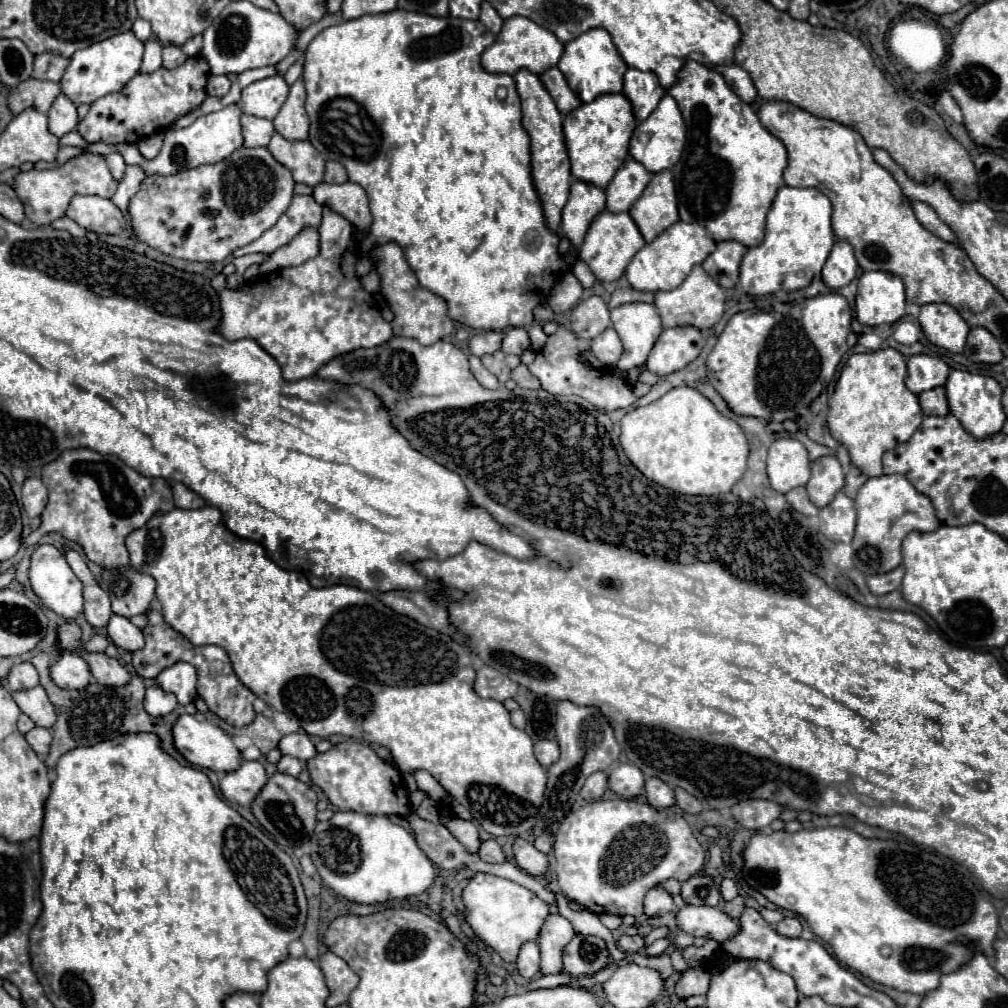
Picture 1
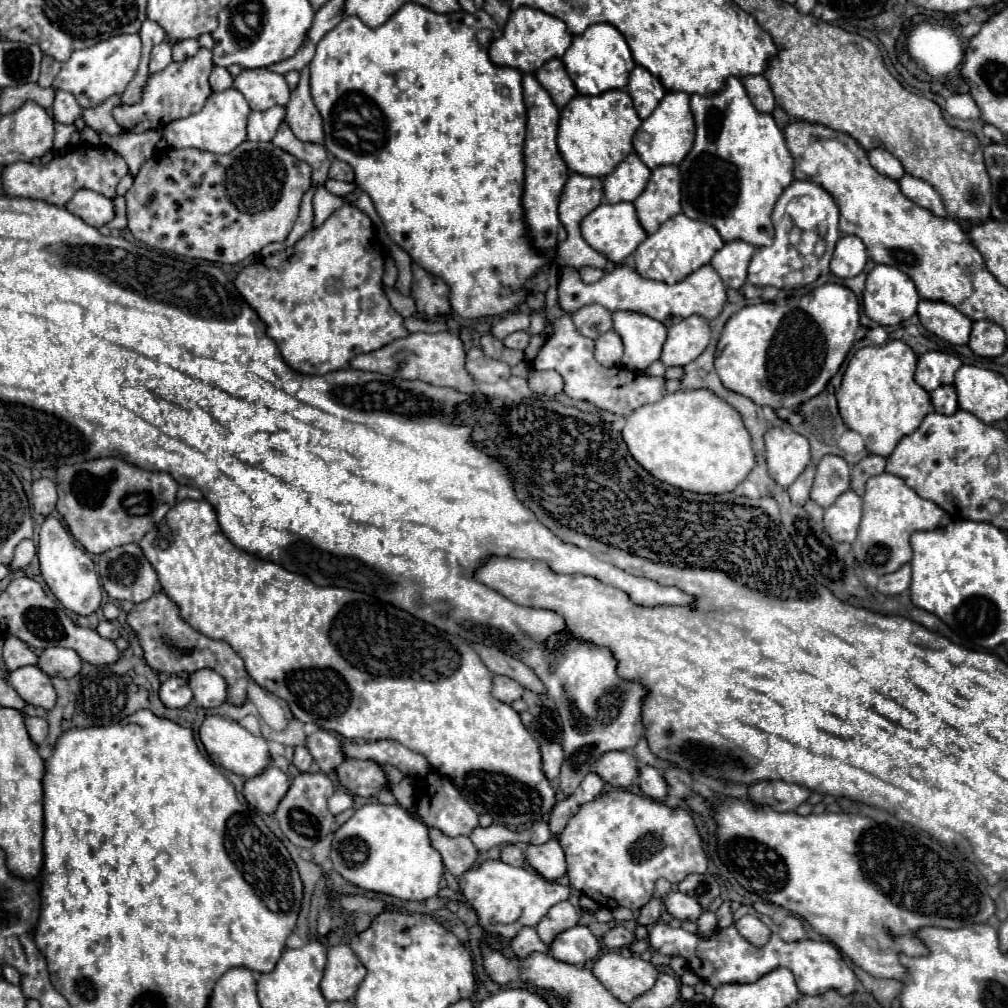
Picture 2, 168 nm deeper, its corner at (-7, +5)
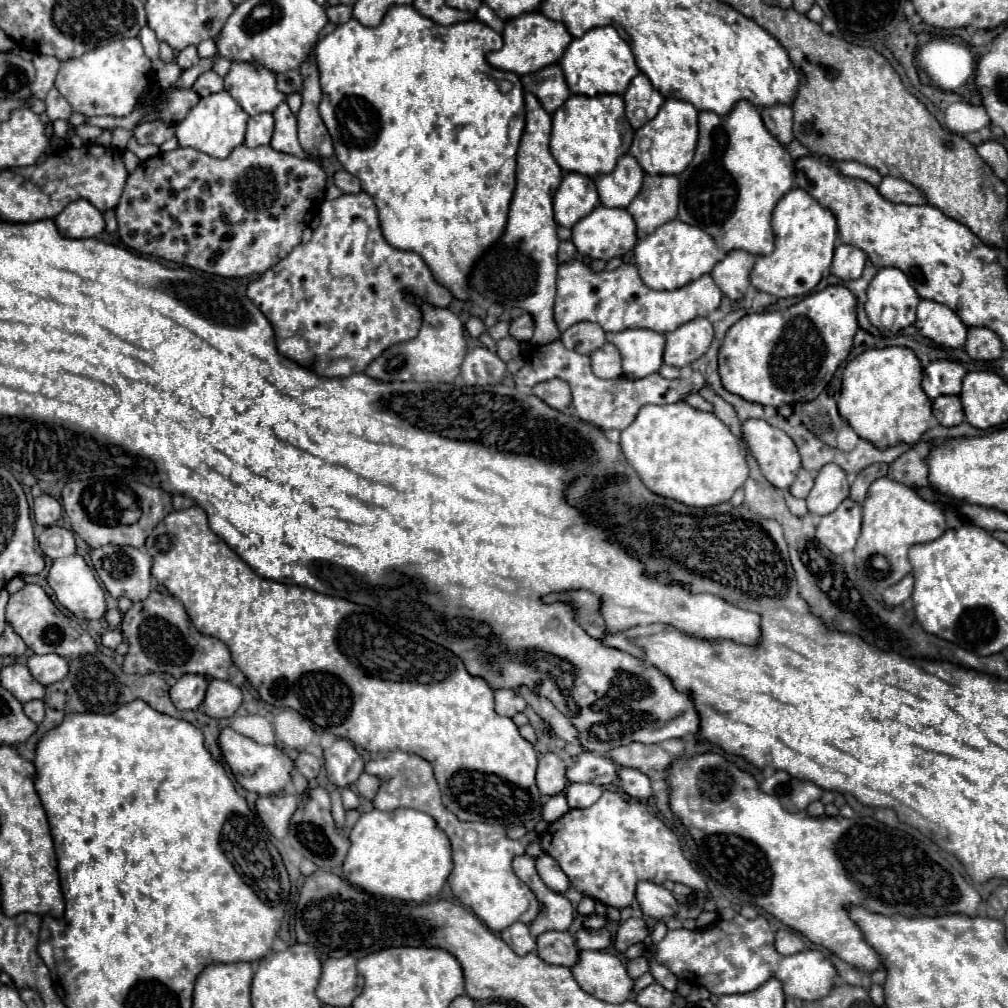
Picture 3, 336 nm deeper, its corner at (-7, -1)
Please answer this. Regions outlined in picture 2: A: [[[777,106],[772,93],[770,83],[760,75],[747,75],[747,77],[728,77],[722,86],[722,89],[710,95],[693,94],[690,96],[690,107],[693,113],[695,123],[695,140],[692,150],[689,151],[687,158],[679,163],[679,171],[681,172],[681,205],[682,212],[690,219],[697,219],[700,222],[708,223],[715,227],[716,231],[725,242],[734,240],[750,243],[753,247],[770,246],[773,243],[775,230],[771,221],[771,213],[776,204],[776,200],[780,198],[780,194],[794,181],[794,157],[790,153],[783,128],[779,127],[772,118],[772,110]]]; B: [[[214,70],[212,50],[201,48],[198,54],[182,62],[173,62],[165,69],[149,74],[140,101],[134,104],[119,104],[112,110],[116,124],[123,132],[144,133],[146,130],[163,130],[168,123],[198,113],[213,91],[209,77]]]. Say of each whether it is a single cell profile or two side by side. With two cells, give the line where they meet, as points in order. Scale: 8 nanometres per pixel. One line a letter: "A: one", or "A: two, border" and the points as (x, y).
A: two, border (741, 78), (740, 82), (749, 100), (759, 110), (770, 113)
B: one

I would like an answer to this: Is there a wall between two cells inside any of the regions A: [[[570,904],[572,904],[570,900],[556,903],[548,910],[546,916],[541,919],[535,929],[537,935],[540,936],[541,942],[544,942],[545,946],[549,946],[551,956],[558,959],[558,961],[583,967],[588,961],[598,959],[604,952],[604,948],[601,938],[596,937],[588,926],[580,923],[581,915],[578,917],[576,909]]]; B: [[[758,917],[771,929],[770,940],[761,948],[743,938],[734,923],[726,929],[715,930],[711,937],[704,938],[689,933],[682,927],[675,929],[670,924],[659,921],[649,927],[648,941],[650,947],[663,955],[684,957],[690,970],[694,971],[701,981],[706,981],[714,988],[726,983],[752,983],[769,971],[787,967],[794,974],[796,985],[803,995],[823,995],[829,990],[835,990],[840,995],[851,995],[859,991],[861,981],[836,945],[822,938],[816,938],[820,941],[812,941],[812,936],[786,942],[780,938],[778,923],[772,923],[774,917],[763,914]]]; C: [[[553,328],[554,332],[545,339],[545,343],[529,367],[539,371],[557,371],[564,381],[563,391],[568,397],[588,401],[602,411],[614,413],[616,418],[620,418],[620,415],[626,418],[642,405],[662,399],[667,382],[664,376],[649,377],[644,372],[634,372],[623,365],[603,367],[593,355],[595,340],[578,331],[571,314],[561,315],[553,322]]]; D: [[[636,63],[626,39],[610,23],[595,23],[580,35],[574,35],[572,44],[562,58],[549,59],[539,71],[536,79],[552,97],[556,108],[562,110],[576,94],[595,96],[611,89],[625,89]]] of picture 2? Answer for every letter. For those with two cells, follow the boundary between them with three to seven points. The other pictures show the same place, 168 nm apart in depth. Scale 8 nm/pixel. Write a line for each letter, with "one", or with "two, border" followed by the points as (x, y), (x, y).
A: two, border (579, 924), (564, 930), (551, 943), (551, 946)
B: one
C: one
D: two, border (561, 58), (560, 60), (578, 93)

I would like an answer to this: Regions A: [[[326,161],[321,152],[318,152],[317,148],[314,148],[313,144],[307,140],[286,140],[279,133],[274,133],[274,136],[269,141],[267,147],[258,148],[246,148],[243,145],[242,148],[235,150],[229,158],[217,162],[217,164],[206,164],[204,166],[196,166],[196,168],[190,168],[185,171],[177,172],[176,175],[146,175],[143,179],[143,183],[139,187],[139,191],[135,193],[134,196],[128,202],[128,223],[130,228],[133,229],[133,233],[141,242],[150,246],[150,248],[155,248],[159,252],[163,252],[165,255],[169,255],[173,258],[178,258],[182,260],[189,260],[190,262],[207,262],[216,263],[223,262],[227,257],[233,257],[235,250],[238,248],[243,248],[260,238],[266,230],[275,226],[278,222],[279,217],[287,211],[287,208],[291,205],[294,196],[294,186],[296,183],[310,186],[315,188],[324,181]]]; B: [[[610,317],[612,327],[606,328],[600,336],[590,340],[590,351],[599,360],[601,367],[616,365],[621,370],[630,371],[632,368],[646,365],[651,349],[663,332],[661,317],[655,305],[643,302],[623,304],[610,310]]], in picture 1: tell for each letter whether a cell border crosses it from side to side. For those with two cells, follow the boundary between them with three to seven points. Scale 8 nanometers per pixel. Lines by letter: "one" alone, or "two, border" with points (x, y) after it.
A: two, border (267, 147), (268, 151), (290, 171), (292, 178), (296, 182)
B: two, border (612, 326), (622, 346), (622, 351), (616, 361), (616, 365)

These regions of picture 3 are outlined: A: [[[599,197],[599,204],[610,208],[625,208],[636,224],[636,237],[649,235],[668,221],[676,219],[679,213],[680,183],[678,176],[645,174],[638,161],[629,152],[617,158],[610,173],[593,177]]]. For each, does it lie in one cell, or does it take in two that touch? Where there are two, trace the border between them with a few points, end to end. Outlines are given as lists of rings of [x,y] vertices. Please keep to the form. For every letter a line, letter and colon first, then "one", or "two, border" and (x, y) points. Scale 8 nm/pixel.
A: two, border (645, 174), (639, 190), (625, 208)

